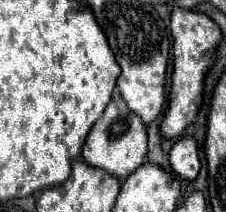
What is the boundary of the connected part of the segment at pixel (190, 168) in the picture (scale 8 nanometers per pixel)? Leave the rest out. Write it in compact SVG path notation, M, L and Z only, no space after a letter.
M179 139L169 151L169 165L175 177L185 181L195 181L201 169L195 139Z

